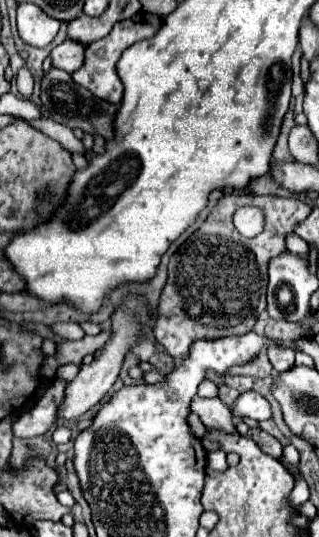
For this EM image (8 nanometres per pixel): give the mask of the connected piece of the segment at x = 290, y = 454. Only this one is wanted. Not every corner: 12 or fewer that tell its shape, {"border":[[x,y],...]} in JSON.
{"border":[[292,444],[284,446],[282,462],[298,466],[298,450]]}

